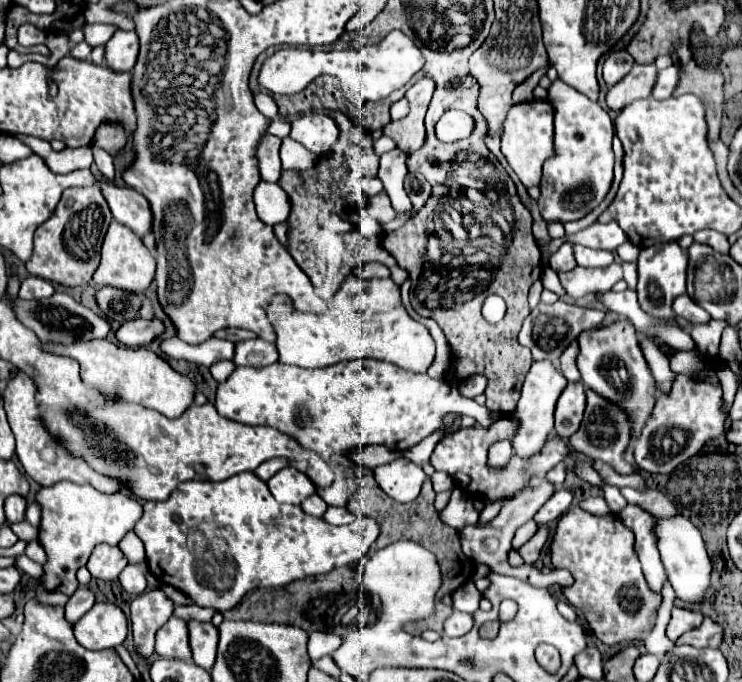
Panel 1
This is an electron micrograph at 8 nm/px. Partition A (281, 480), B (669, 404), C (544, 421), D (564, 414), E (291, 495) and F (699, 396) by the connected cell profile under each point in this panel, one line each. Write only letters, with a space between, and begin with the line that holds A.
A E
B F
C
D

